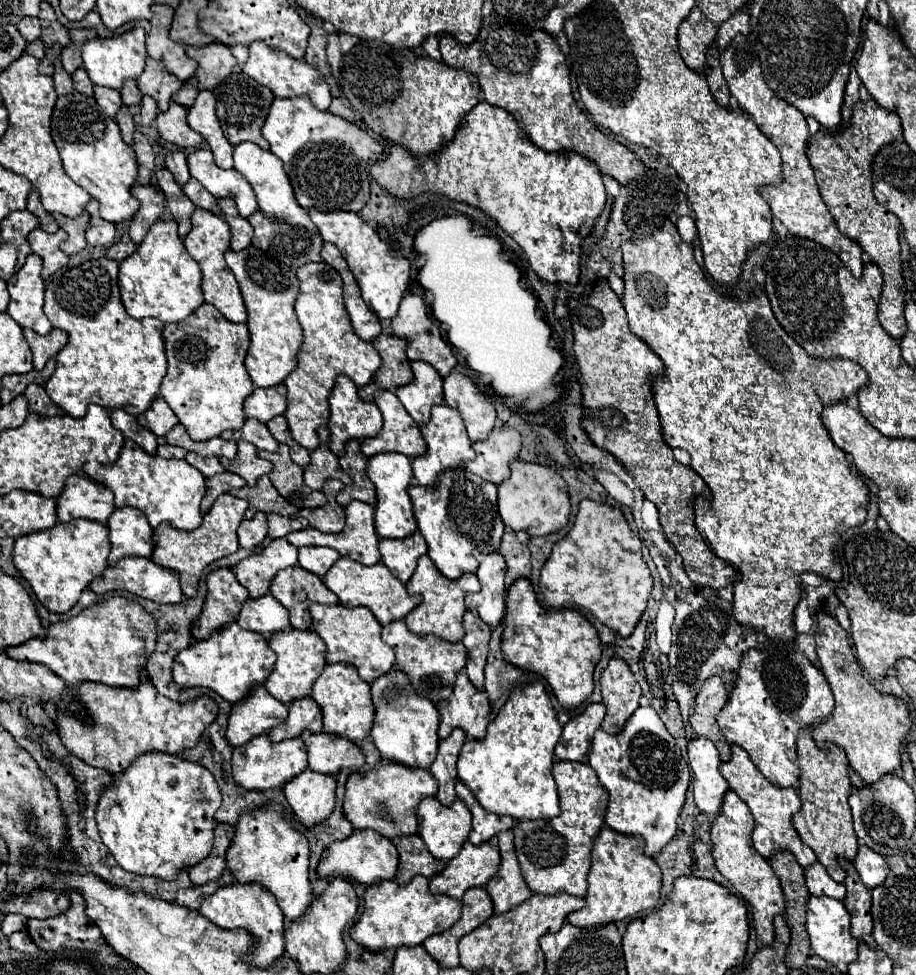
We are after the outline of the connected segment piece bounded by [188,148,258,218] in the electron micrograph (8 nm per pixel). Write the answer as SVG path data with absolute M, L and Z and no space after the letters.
M192 150L188 154L188 170L192 178L196 178L216 198L232 198L244 218L258 210L258 202L250 184L244 182L236 170L218 168L210 150Z

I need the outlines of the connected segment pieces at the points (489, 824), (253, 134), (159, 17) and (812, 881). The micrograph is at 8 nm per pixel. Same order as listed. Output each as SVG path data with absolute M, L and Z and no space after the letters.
M456 782L456 794L468 806L468 810L472 812L472 832L468 836L468 840L472 844L482 844L488 838L496 836L498 832L506 832L506 830L512 828L514 820L510 816L498 816L498 814L486 812L478 804L478 800L474 798L474 794L462 782Z
M236 70L214 90L214 94L216 94L216 100L218 100L218 108L216 108L218 110L218 120L222 124L222 130L224 130L226 138L228 138L228 142L232 146L236 146L240 142L250 140L250 142L258 144L260 148L270 150L268 142L260 134L260 128L262 128L262 124L264 124L264 120L268 116L268 108L270 108L270 104L274 100L272 92L266 86L260 86L258 82L248 78L244 72Z
M154 4L152 6L152 28L146 38L146 52L150 58L164 62L168 72L172 72L180 82L186 82L196 72L196 62L190 60L184 52L182 44L176 44L168 38L168 30L172 24L174 10L166 4Z
M820 862L806 868L804 876L806 876L806 886L812 896L830 896L836 900L844 900L844 894L846 894L844 884L834 882Z

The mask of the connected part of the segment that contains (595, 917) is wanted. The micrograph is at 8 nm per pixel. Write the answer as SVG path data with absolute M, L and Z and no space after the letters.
M604 826L594 842L592 850L592 868L588 874L588 892L586 906L568 916L568 922L578 928L598 928L610 922L620 922L632 918L640 912L654 910L658 904L660 892L660 868L652 858L646 858L642 852L640 838L624 836L608 826Z

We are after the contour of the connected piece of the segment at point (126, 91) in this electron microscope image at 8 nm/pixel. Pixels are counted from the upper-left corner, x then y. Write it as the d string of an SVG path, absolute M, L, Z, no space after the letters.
M126 80L120 94L122 94L124 106L134 106L134 104L142 102L142 94L140 94L140 90L136 86L136 80Z

